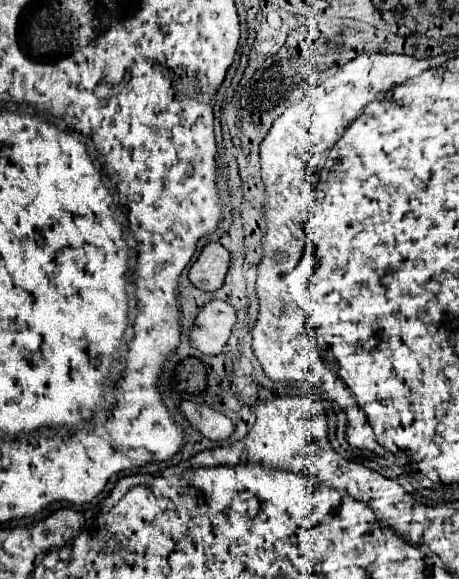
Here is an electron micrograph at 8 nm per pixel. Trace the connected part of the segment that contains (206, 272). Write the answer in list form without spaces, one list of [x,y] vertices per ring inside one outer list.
[[[209,243],[189,269],[191,283],[201,291],[217,291],[223,285],[231,253],[221,243]]]

